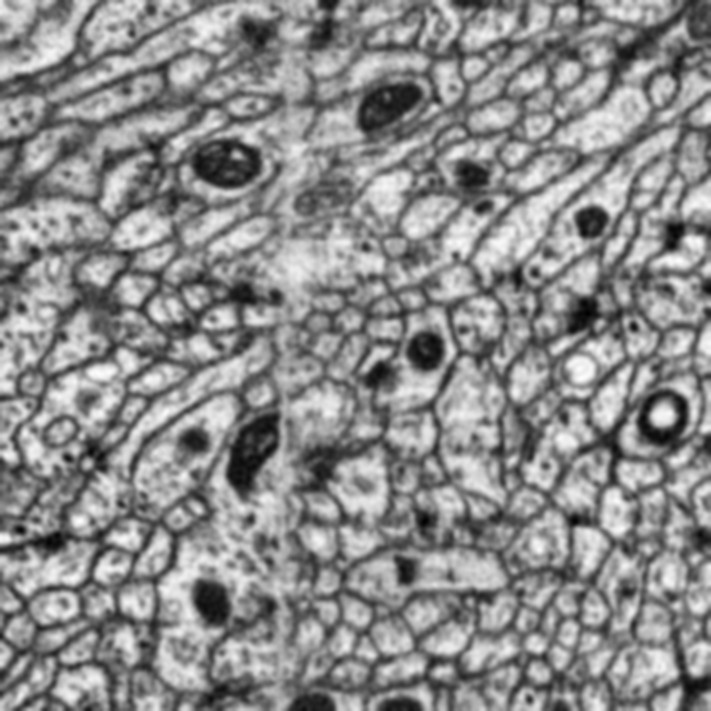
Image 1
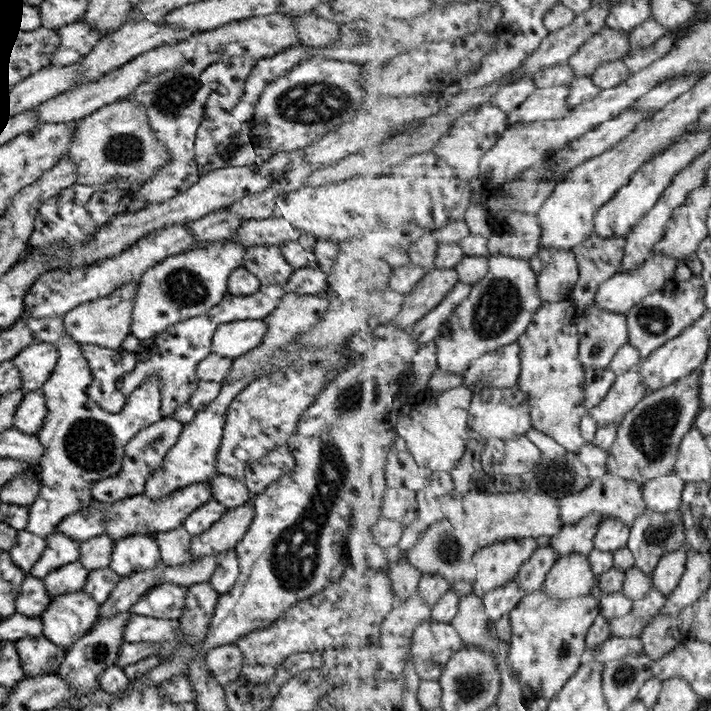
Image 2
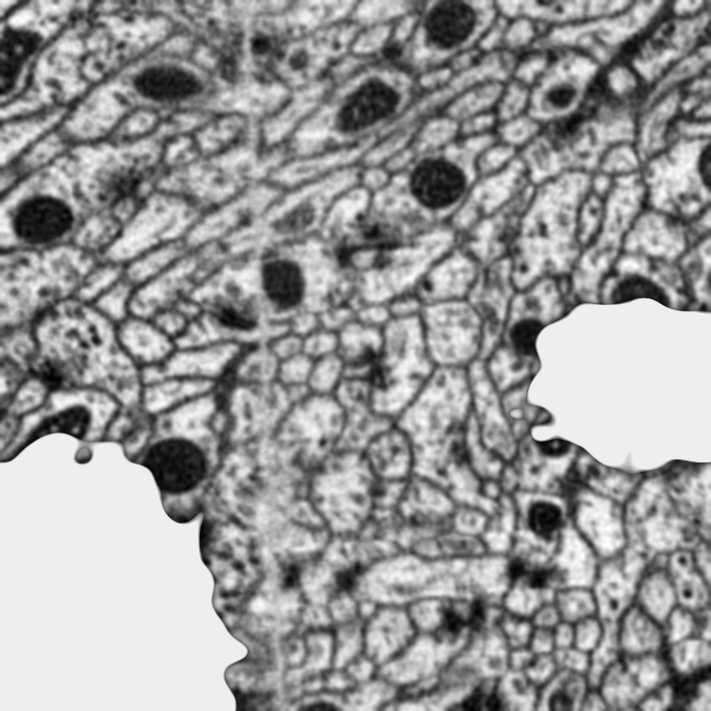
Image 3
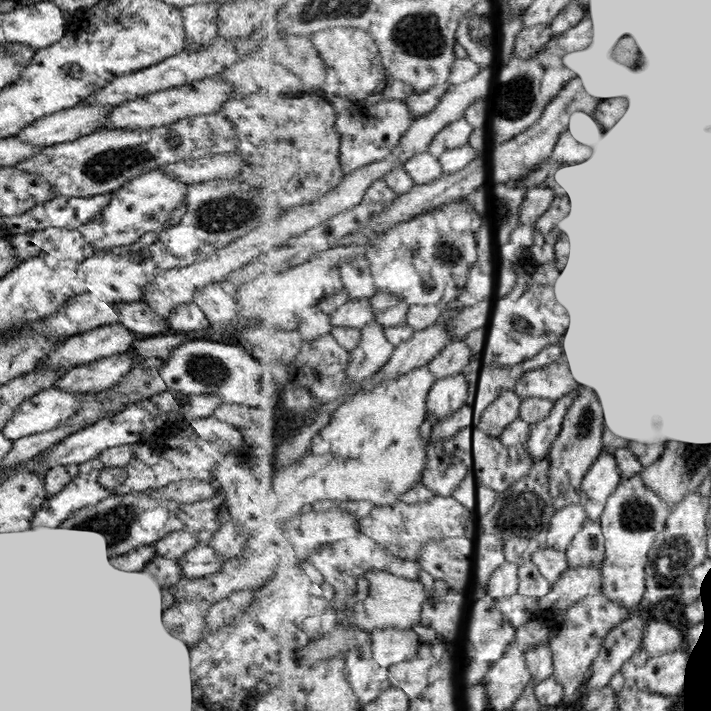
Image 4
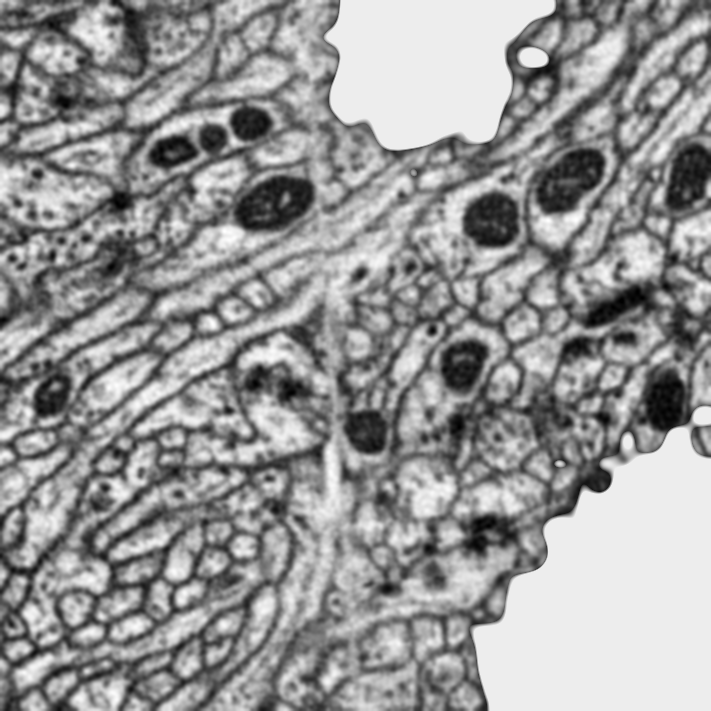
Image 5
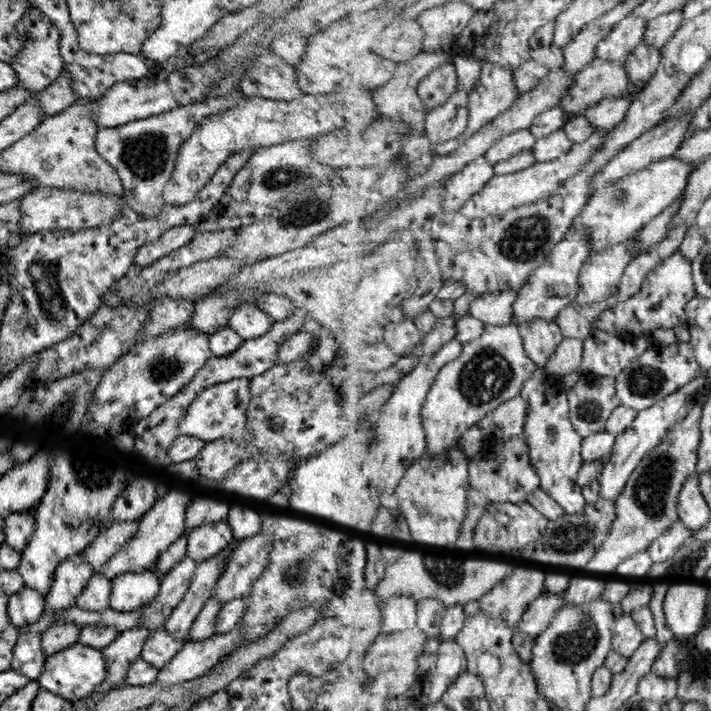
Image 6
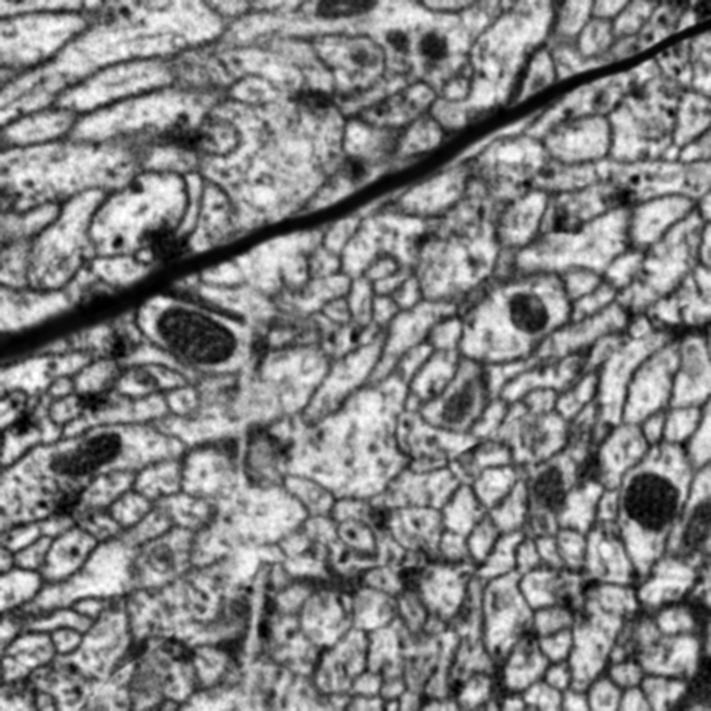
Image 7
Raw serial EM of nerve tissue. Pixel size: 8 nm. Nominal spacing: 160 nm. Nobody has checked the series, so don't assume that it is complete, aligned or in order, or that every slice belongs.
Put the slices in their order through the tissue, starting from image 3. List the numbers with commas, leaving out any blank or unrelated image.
3, 1, 2, 6, 5, 4, 7

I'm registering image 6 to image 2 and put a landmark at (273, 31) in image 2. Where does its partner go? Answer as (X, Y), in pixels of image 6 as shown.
(251, 101)

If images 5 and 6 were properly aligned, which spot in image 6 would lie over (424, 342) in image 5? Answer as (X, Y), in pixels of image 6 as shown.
(446, 355)

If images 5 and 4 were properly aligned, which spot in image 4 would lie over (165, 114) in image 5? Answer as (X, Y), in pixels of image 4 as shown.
(118, 115)

